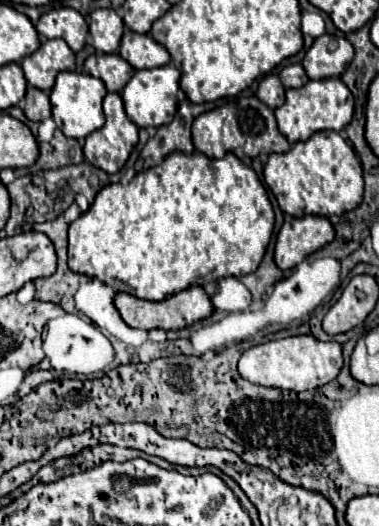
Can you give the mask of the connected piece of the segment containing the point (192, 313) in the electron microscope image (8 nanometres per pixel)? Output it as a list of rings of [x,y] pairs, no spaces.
[[[191,286],[179,294],[173,294],[169,298],[165,298],[163,302],[149,302],[149,300],[141,300],[135,298],[131,294],[123,294],[119,292],[115,296],[115,306],[121,314],[121,318],[133,326],[133,328],[141,328],[141,330],[151,330],[151,328],[161,328],[161,330],[181,330],[191,326],[197,320],[209,318],[215,308],[211,304],[211,296],[203,290],[203,286]]]

